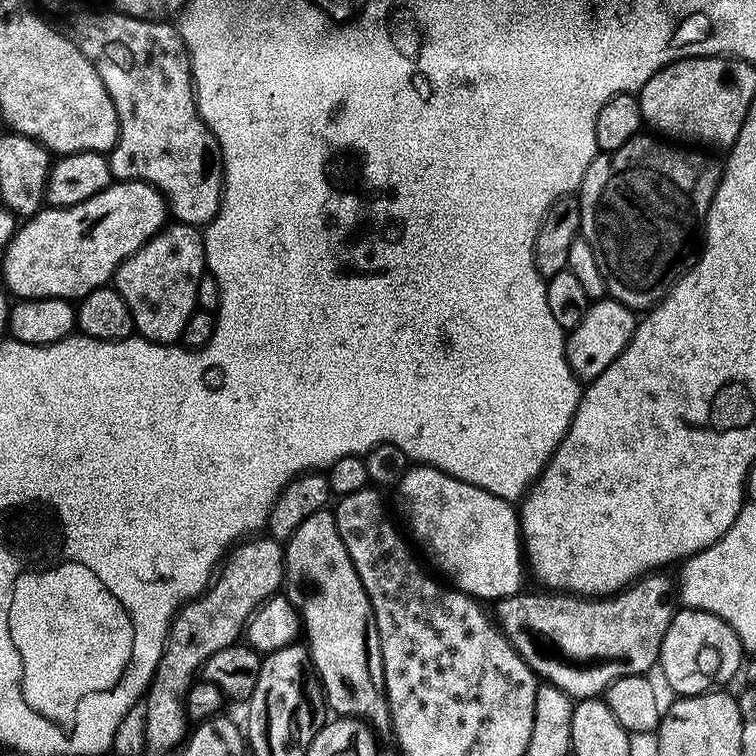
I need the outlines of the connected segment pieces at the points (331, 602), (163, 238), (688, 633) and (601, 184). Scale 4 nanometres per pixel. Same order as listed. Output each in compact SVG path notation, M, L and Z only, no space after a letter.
M325 510L314 514L314 518L308 518L298 528L298 534L294 534L286 542L284 566L286 595L300 614L306 640L308 636L306 647L310 653L310 664L313 669L316 667L316 672L324 683L329 706L336 711L337 717L355 717L367 722L377 733L387 733L392 727L392 712L388 708L388 693L384 691L380 631L372 603L366 594L366 586L362 586L362 578L358 570L354 570L350 550L346 550L346 542L342 542L342 534L338 534L335 511Z
M172 222L116 271L114 287L130 310L136 331L157 346L172 346L183 337L186 322L198 310L198 286L208 272L204 232Z
M684 608L677 611L675 618L670 622L670 630L666 630L666 642L662 642L659 671L664 671L664 680L677 692L676 696L702 696L708 692L723 689L740 672L744 664L746 651L740 644L739 636L730 625L714 614L699 612L697 609Z
M641 134L620 150L597 155L584 183L580 185L580 230L583 239L594 250L607 295L637 314L647 314L661 304L679 280L688 275L697 259L702 244L702 229L708 223L712 203L724 178L721 161L719 164L716 160L707 160L703 154L700 150L685 150L661 142L652 134Z

